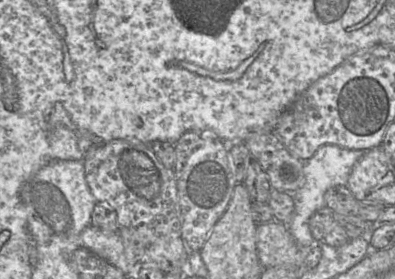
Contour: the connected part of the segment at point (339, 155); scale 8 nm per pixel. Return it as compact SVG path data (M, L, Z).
M324 145L305 162L305 184L293 194L295 211L288 229L303 252L309 251L316 240L312 236L309 220L311 216L325 204L326 191L337 185L347 185L350 172L367 150L350 150L336 145Z

